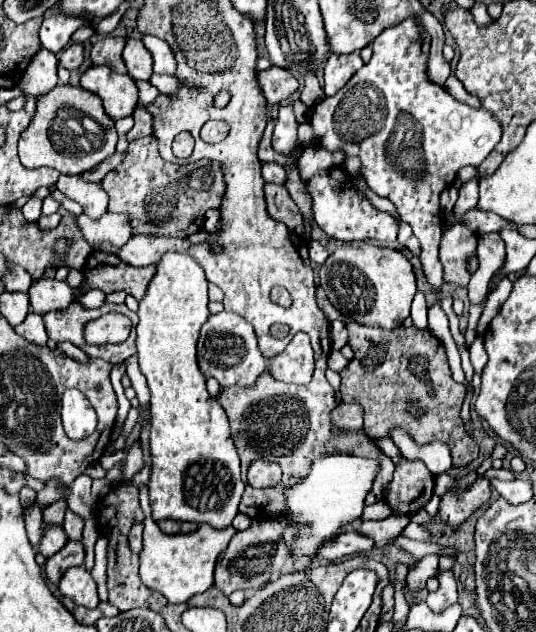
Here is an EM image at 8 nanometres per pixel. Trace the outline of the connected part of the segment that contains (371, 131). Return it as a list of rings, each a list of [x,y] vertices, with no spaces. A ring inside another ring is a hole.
[[[415,19],[387,27],[371,47],[371,61],[337,95],[313,105],[309,123],[317,145],[361,159],[365,183],[377,195],[387,197],[397,207],[399,217],[413,227],[413,235],[421,243],[423,273],[439,289],[443,283],[443,269],[437,257],[443,235],[439,195],[455,183],[461,167],[477,167],[491,153],[501,139],[501,125],[487,109],[473,109],[427,79],[427,55],[421,53],[421,35]],[[377,125],[385,129],[377,131]]]

